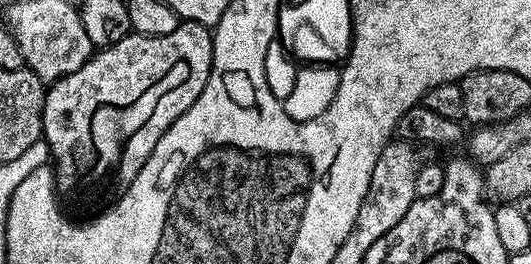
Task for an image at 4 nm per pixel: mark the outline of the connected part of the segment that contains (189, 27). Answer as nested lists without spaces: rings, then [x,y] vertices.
[[[183,20],[180,21],[179,27],[177,27],[176,30],[169,32],[169,36],[145,36],[144,34],[132,32],[126,34],[121,40],[117,40],[117,44],[102,47],[98,52],[92,53],[88,62],[81,64],[81,68],[77,68],[77,72],[73,72],[64,78],[58,78],[56,82],[52,82],[46,87],[47,95],[45,96],[45,104],[43,105],[43,138],[50,140],[52,143],[55,141],[70,142],[70,144],[73,144],[80,139],[80,136],[90,134],[93,127],[91,127],[87,118],[89,118],[89,114],[93,112],[93,108],[97,106],[97,102],[111,102],[111,104],[117,104],[117,106],[129,106],[129,104],[133,104],[133,108],[135,108],[135,118],[139,118],[139,120],[135,120],[137,124],[145,122],[145,120],[151,116],[151,124],[159,124],[160,132],[161,128],[168,130],[168,128],[170,128],[170,126],[174,124],[193,103],[195,103],[197,96],[201,96],[201,92],[209,80],[209,72],[211,71],[211,53],[213,52],[213,44],[211,43],[212,37],[212,31],[208,29],[208,27],[202,26],[199,22]]]

